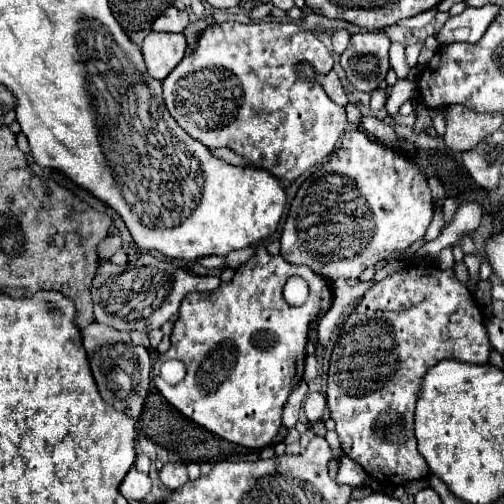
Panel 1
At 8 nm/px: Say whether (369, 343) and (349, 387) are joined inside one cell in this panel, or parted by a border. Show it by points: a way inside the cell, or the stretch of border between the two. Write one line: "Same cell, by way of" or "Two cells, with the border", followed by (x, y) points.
Same cell, by way of (368, 367)

